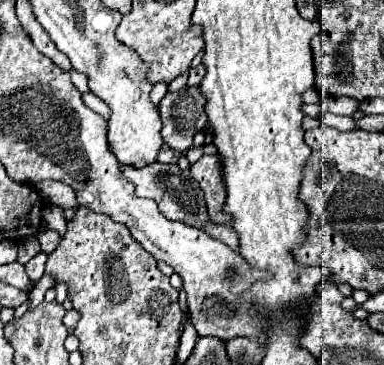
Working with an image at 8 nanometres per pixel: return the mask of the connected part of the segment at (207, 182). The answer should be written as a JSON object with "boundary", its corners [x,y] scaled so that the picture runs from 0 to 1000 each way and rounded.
{"boundary":[[[529,425],[513,447],[497,452],[497,479],[508,496],[518,496],[534,529],[549,605],[591,616],[602,611],[602,595],[581,578],[591,523],[586,523],[586,496],[581,496],[581,474],[570,452],[576,452],[576,436],[565,425]]]}

